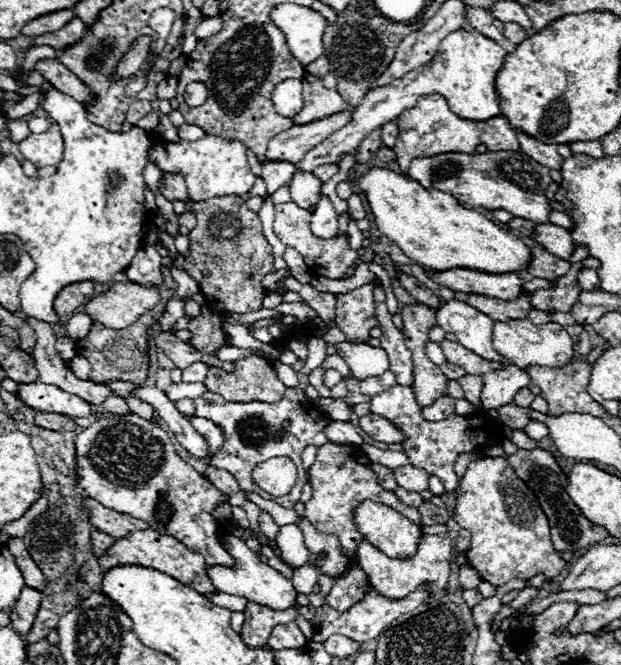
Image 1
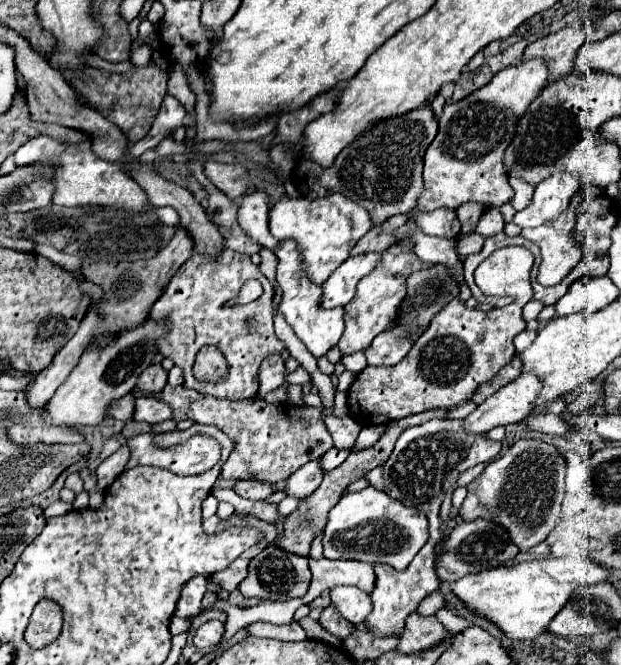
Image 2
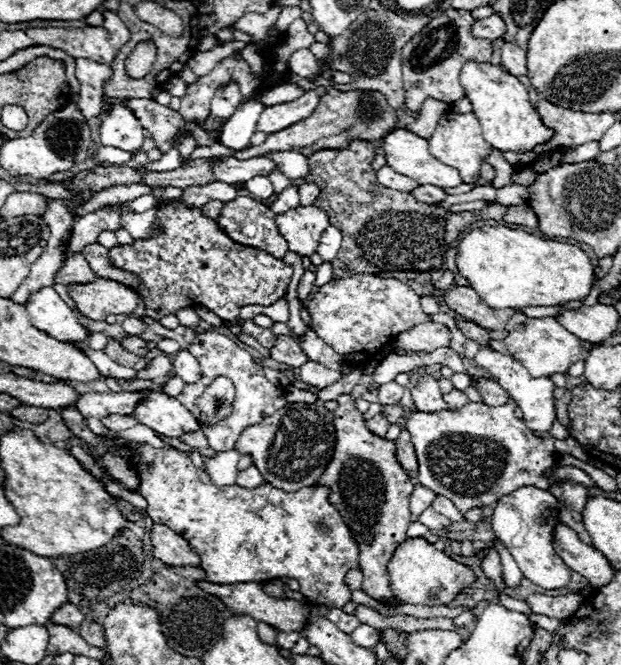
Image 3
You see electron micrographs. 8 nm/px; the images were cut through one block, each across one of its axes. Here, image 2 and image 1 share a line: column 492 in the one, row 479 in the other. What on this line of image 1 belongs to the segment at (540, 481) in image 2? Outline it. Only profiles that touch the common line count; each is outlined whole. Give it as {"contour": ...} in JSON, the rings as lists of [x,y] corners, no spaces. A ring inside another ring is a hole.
{"contour":[[[484,456],[468,464],[456,490],[454,520],[470,532],[468,564],[478,570],[484,582],[502,586],[512,578],[532,578],[544,574],[558,576],[566,562],[558,556],[550,540],[550,524],[534,492],[514,474],[506,458]]]}

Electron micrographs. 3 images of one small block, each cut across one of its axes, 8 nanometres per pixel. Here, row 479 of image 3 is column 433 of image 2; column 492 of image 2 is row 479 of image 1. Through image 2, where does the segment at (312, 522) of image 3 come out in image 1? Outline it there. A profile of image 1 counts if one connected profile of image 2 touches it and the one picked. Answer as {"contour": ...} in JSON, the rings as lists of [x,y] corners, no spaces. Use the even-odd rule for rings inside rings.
{"contour":[[[136,414],[100,418],[74,438],[74,448],[78,484],[86,496],[98,500],[106,508],[144,520],[162,534],[174,536],[190,550],[202,554],[210,566],[234,564],[220,542],[222,526],[212,518],[214,506],[224,500],[224,496],[174,452],[168,432]],[[158,492],[166,494],[168,502],[174,506],[174,516],[166,528],[154,520]]]}

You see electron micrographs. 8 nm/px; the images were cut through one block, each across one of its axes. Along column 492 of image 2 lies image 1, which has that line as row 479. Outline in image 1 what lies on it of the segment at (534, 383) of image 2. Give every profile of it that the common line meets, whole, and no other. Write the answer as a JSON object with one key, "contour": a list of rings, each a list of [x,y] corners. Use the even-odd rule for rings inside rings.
{"contour":[[[406,464],[406,466],[400,466],[400,468],[394,468],[394,480],[398,486],[410,490],[410,492],[422,492],[422,490],[428,490],[428,474],[426,470],[422,468],[414,468],[412,464]]]}

